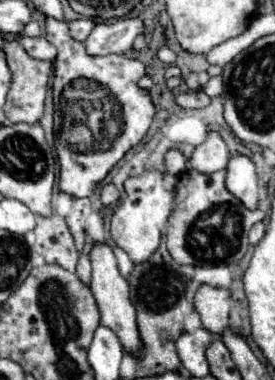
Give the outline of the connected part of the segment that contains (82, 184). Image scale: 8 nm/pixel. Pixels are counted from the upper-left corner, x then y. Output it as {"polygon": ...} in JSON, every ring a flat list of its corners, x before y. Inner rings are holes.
{"polygon":[[46,19,44,35,58,49,52,85,56,109,54,147,60,159,58,187,70,197,90,197,96,185,126,155,126,151,140,143,152,123,156,113,152,97,138,87,138,81,146,75,146,67,138,59,128,59,124,55,88,55,84,43,70,37,68,23,64,21]]}

